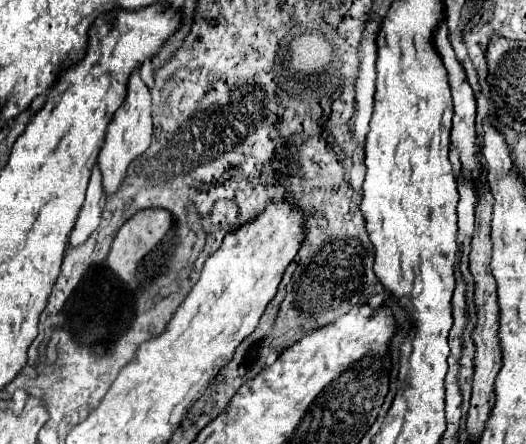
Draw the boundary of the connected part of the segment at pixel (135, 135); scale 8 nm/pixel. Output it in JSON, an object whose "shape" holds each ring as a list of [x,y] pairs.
{"shape":[[[139,68],[133,70],[127,84],[127,98],[121,108],[113,114],[113,120],[107,126],[107,134],[103,140],[103,148],[99,152],[99,168],[103,172],[103,188],[105,194],[113,194],[117,186],[123,182],[127,166],[133,158],[143,154],[153,140],[153,122],[151,122],[151,96],[147,84],[139,76]]]}

